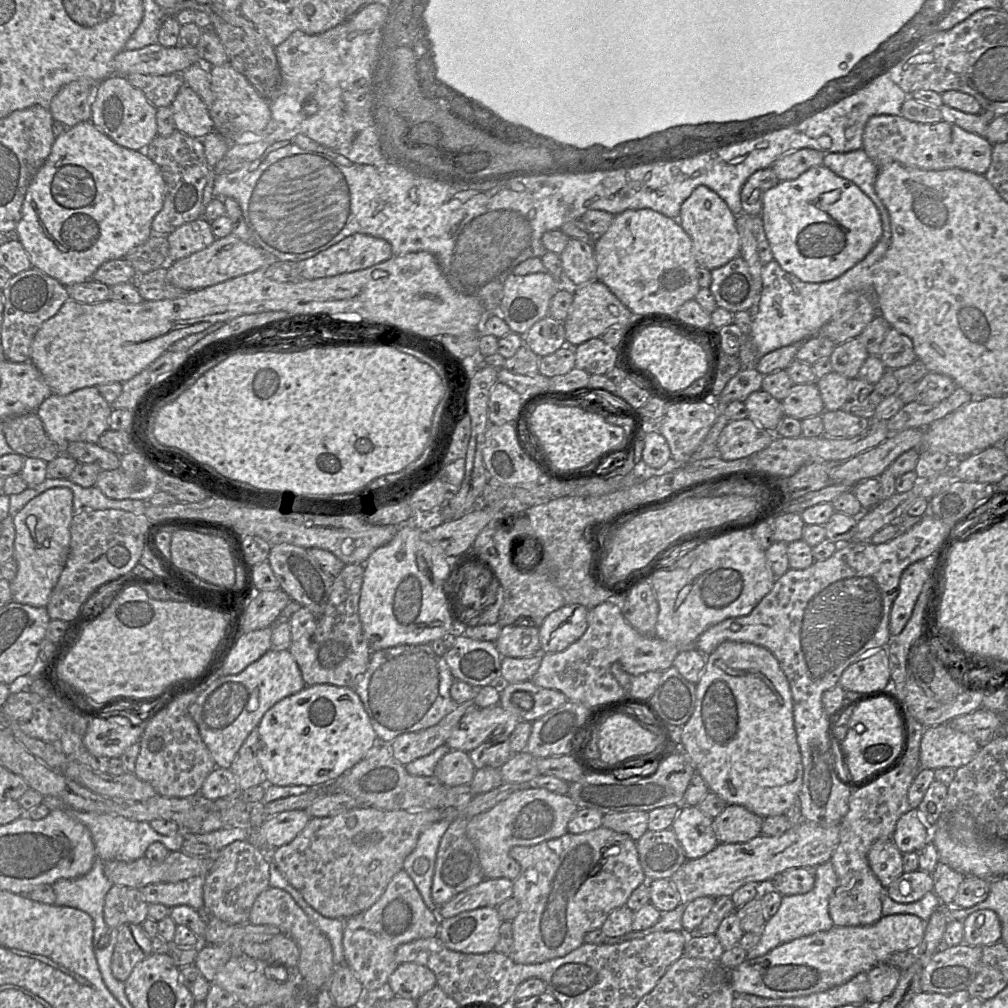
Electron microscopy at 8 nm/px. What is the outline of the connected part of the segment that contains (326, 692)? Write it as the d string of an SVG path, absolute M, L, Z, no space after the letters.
M328 684L306 686L300 692L286 697L271 707L261 719L257 726L259 731L260 749L257 752L257 758L265 775L266 781L262 784L265 790L269 786L287 787L287 786L307 786L316 788L329 784L337 780L340 776L350 771L356 764L363 760L372 752L374 745L378 743L377 735L373 730L370 719L364 709L359 696L353 689L347 687L337 687Z

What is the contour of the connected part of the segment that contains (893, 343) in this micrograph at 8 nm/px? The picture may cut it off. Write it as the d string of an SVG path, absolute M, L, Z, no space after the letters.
M892 327L882 342L879 357L888 370L908 366L917 359L912 341Z

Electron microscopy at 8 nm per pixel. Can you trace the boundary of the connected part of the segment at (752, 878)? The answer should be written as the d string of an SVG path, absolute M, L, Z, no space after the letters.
M803 820L801 823L791 826L780 836L764 836L762 834L745 843L719 843L705 856L687 860L670 878L679 893L681 904L687 905L700 897L712 897L717 899L722 896L731 897L735 891L747 883L757 883L763 886L771 886L771 881L778 874L794 868L815 868L830 861L836 847L839 844L840 824L831 827L822 827L813 822Z

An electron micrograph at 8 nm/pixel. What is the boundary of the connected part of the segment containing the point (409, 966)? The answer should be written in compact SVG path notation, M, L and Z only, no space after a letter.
M405 962L389 976L387 985L395 997L417 1000L437 985L434 973L425 966Z

